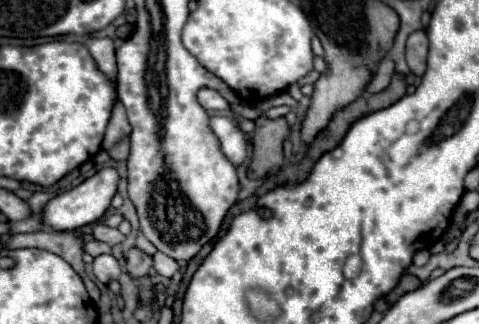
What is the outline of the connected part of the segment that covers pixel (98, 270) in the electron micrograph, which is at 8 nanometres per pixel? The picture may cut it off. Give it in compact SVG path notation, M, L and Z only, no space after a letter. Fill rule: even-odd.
M103 254L103 256L97 256L97 258L93 260L93 272L95 272L95 276L97 276L103 284L107 284L107 282L119 278L121 268L119 268L117 260L115 260L111 254Z

